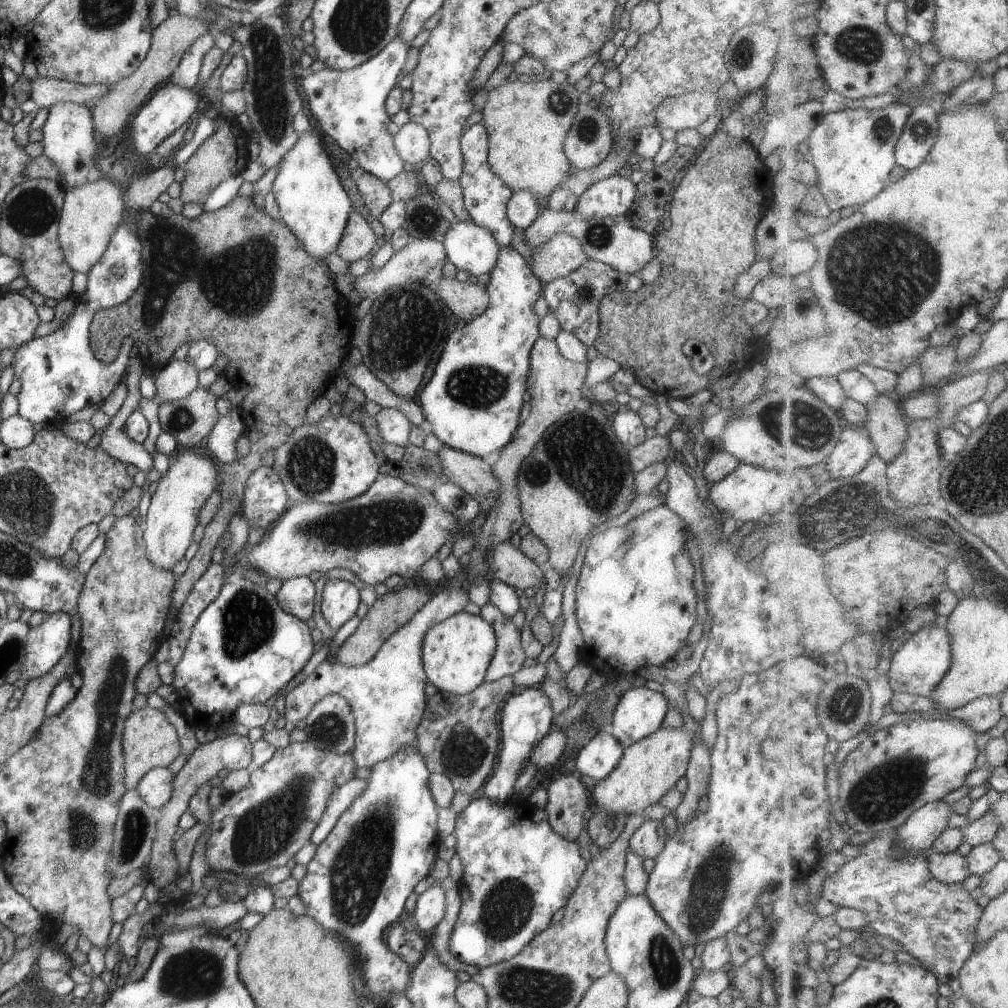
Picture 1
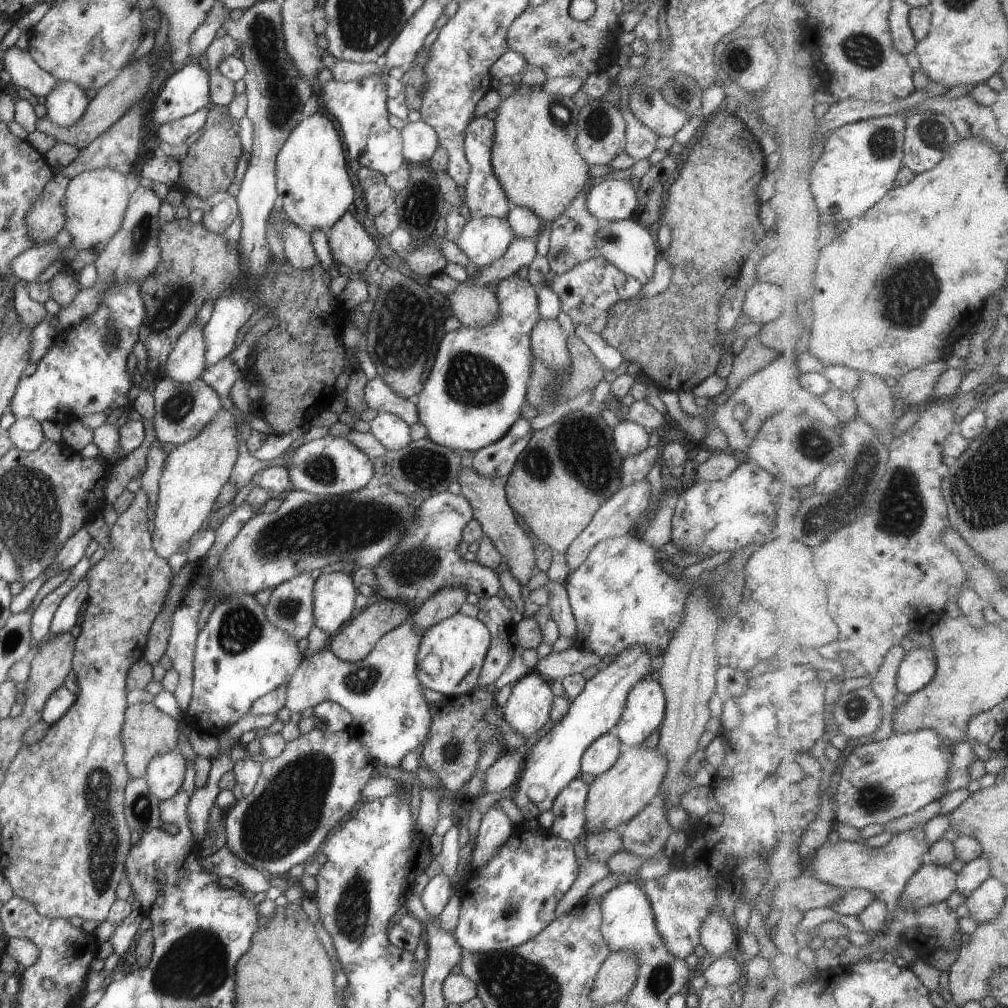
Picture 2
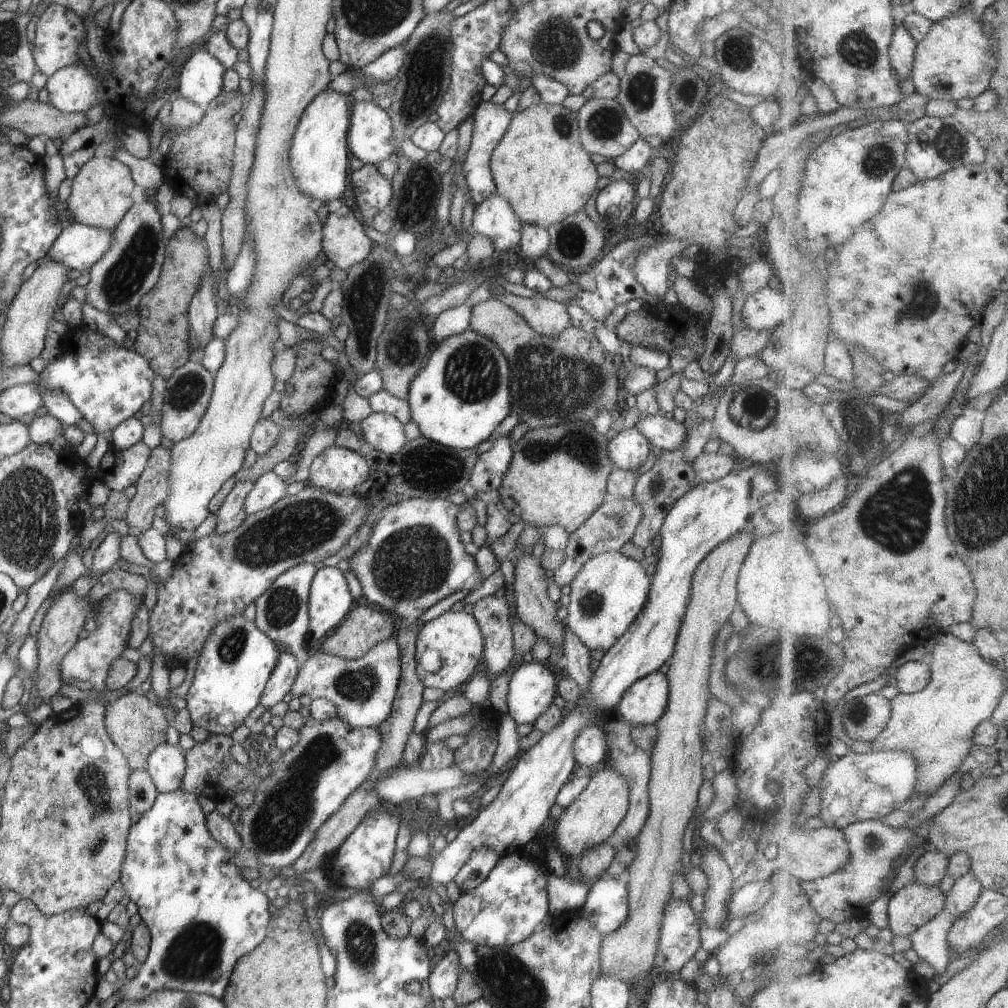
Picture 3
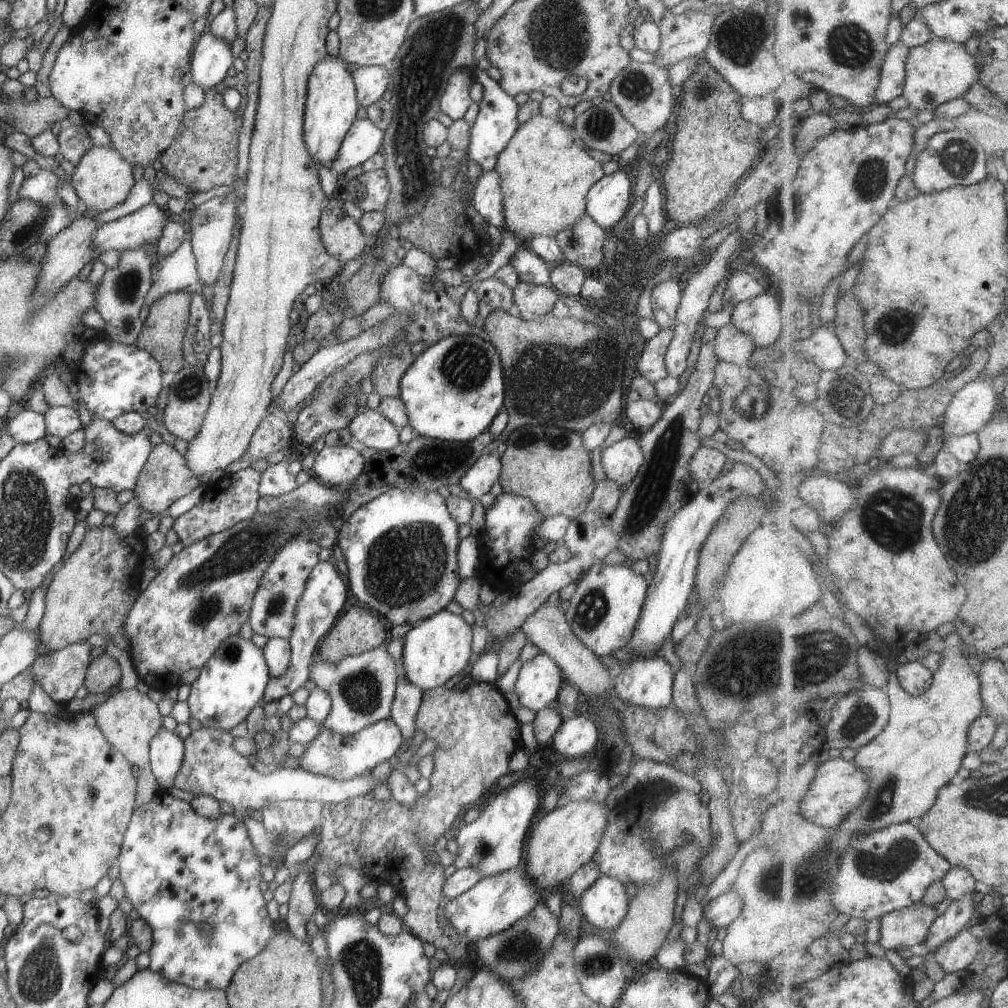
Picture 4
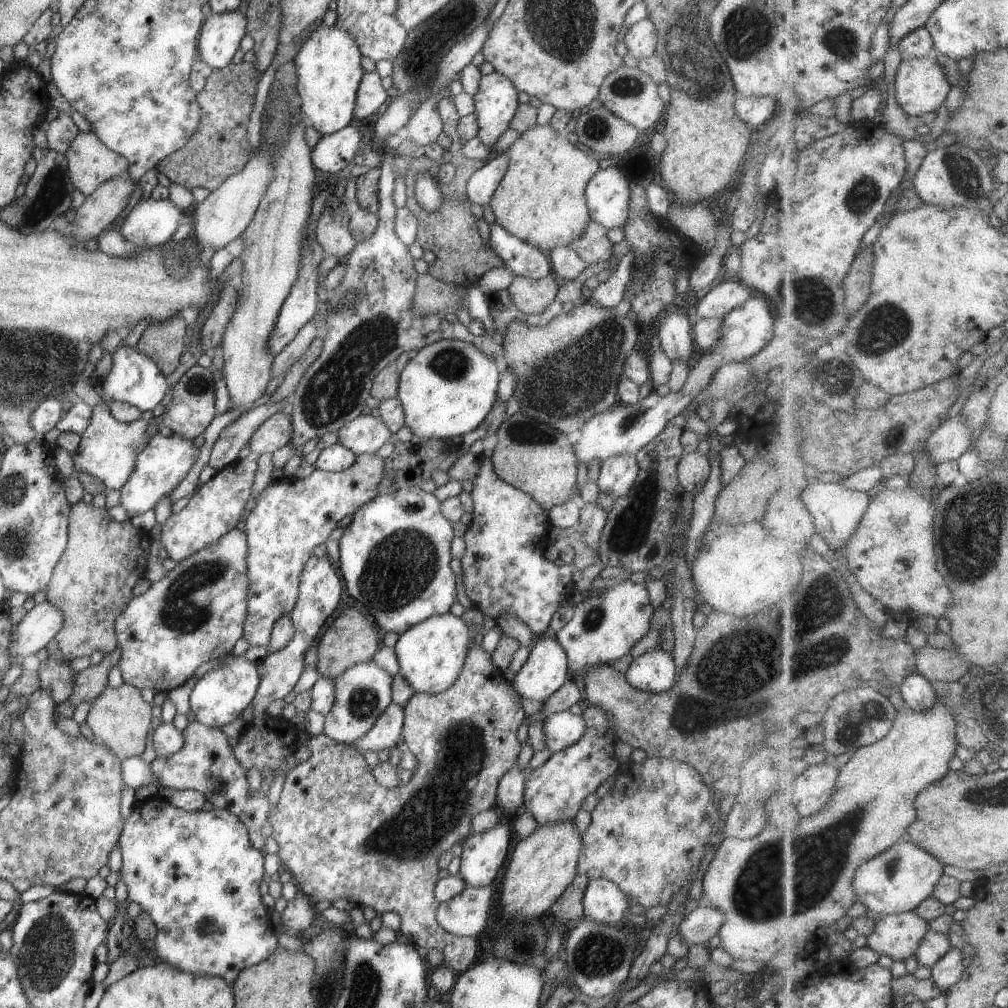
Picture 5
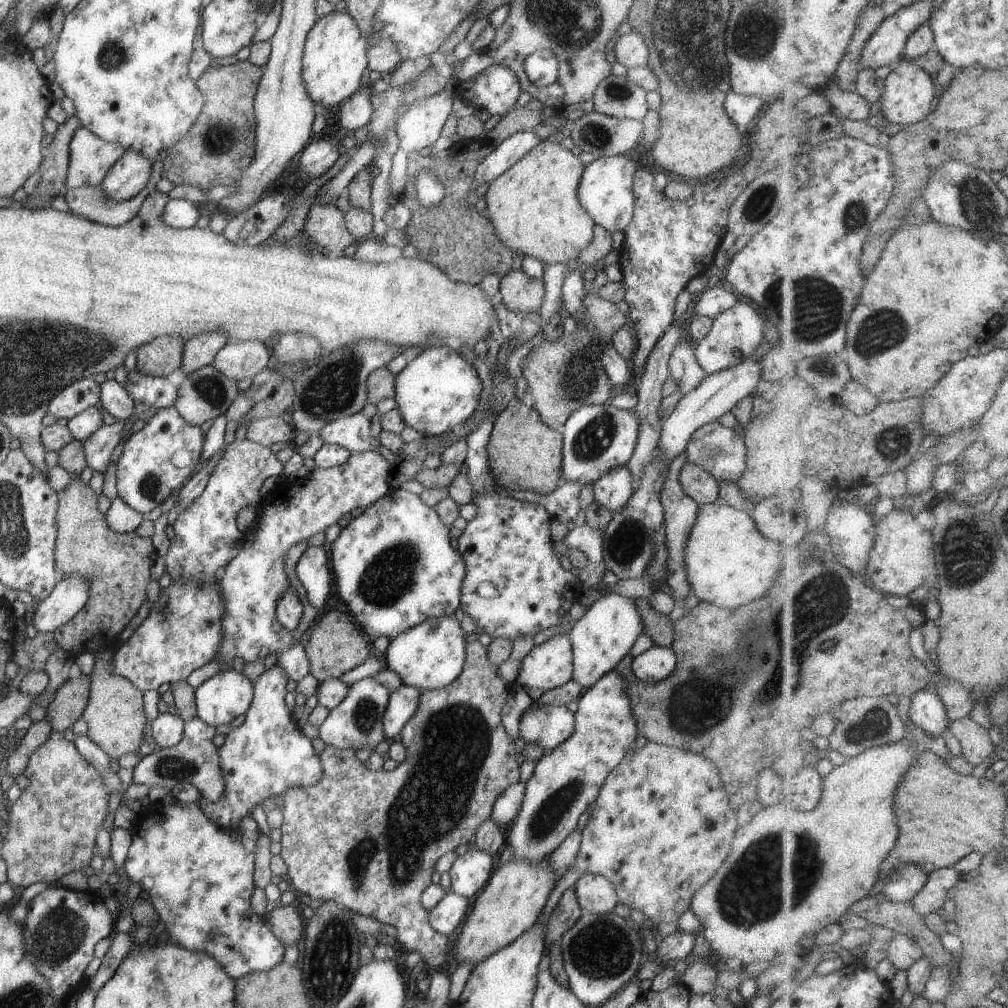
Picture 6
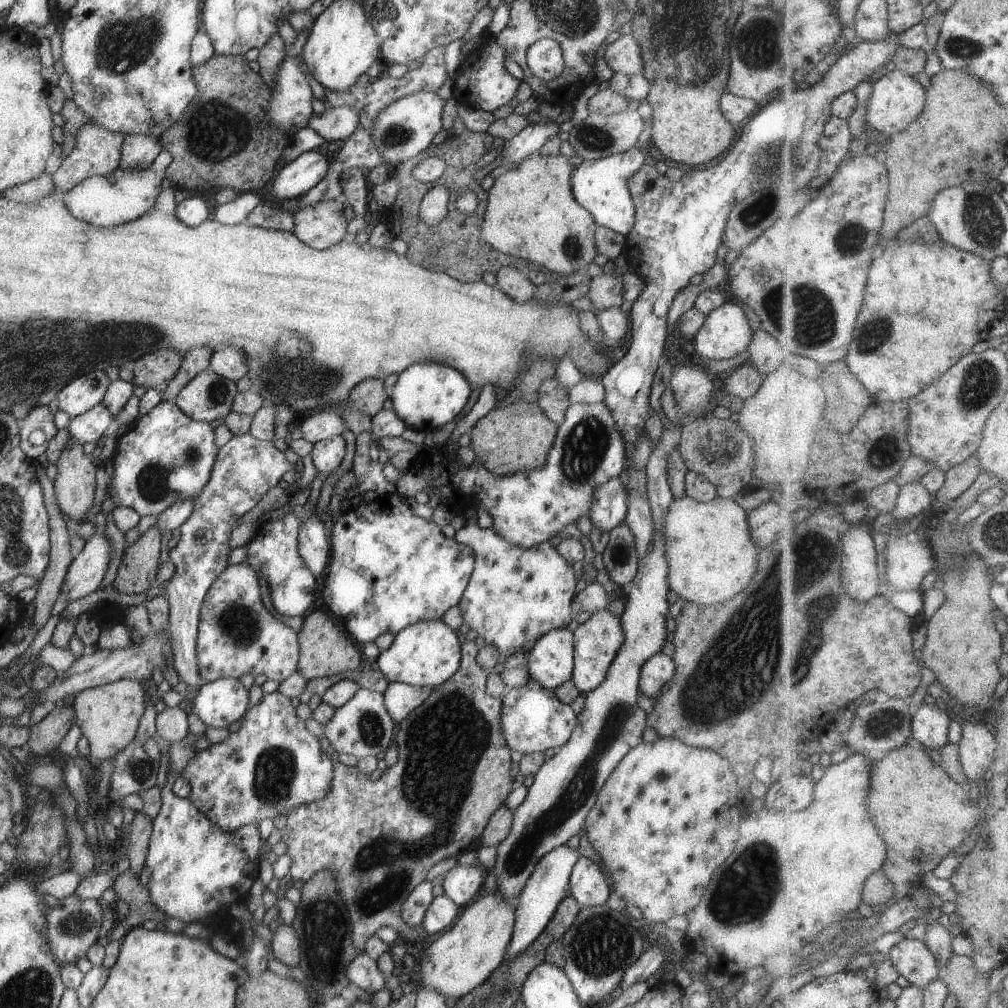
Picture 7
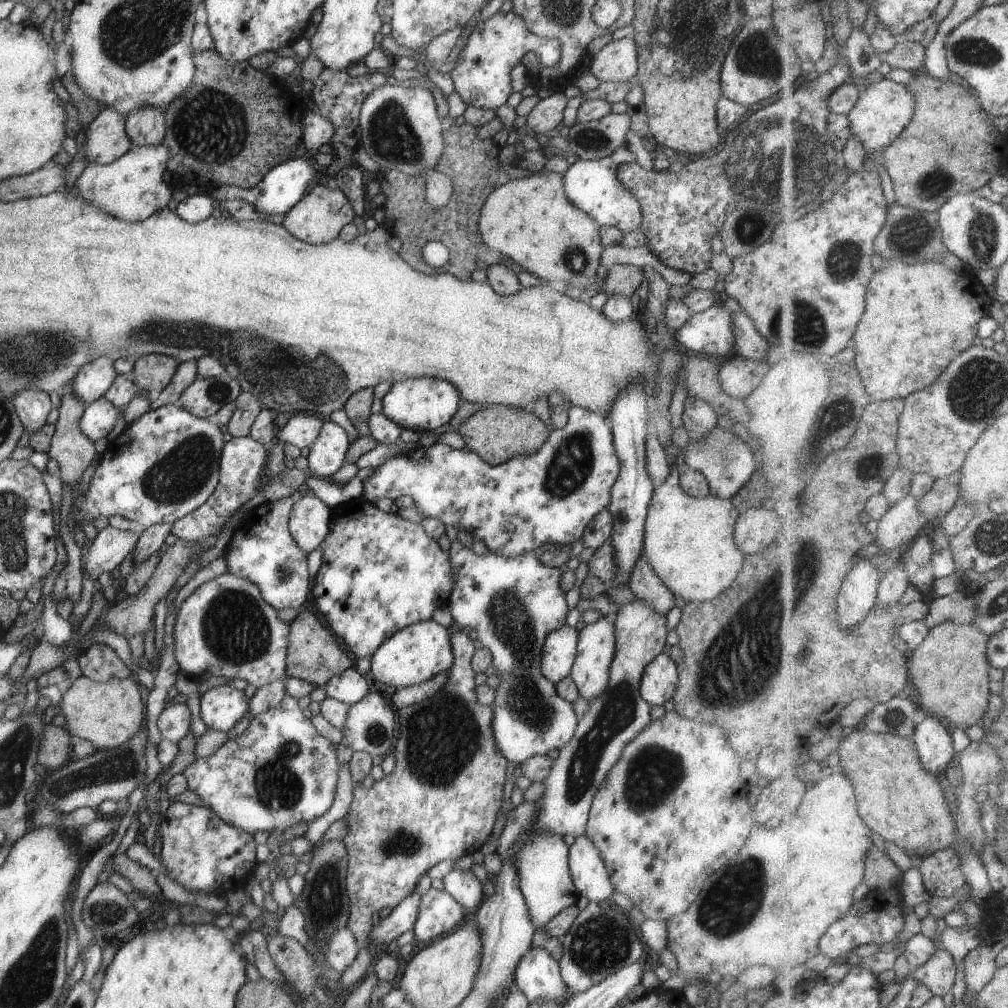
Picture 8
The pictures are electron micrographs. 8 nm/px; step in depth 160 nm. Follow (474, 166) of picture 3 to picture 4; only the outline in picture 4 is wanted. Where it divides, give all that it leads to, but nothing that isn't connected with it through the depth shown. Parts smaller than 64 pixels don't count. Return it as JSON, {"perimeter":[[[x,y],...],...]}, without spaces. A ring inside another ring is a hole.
{"perimeter":[[[474,67],[471,72],[474,80],[483,87],[483,96],[481,96],[481,100],[478,103],[479,111],[477,116],[475,116],[475,122],[470,128],[469,143],[465,157],[479,166],[477,175],[477,178],[479,178],[483,172],[493,170],[499,152],[505,148],[505,144],[509,142],[511,136],[517,130],[519,126],[516,118],[518,105],[513,97],[503,92],[498,82],[492,80],[484,69]]]}

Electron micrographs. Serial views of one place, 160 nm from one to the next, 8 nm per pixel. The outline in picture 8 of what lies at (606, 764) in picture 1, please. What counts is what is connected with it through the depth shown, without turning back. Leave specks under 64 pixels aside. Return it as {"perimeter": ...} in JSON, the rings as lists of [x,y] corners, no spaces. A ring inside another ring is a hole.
{"perimeter":[[[457,540],[452,542],[452,547],[449,554],[450,565],[452,566],[453,584],[450,586],[449,596],[446,598],[447,607],[452,616],[453,622],[457,622],[459,626],[469,626],[471,630],[475,630],[477,634],[477,640],[481,642],[482,646],[485,647],[491,653],[490,664],[496,668],[496,676],[500,679],[496,688],[494,689],[494,699],[492,704],[492,721],[491,730],[494,740],[495,748],[498,753],[501,753],[506,758],[507,762],[515,762],[516,764],[523,762],[526,758],[531,755],[545,755],[547,750],[558,749],[562,747],[573,734],[576,727],[577,716],[571,709],[571,703],[563,700],[556,691],[554,684],[547,680],[540,671],[540,656],[542,644],[545,636],[548,632],[558,629],[564,624],[565,615],[567,614],[567,606],[565,605],[565,599],[561,588],[559,588],[560,573],[557,567],[545,566],[541,561],[538,560],[538,550],[529,551],[528,553],[517,555],[516,557],[502,557],[497,556],[491,552],[485,554],[485,556],[477,556],[470,549],[464,548]]]}

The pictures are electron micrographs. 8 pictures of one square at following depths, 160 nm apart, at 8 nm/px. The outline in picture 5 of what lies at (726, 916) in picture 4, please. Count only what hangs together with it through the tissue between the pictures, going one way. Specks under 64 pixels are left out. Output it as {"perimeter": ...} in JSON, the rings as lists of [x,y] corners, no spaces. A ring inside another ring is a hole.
{"perimeter":[[[700,903],[690,913],[684,914],[677,925],[677,935],[687,945],[707,945],[723,919],[717,909]]]}

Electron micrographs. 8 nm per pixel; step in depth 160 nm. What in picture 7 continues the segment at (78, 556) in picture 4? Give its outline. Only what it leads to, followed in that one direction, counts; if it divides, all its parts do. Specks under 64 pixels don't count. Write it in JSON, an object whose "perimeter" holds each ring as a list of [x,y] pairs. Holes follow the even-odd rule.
{"perimeter":[[[71,439],[55,465],[57,474],[53,487],[58,510],[81,524],[87,520],[87,513],[93,506],[96,468],[91,456],[83,454],[82,444]],[[155,526],[149,528],[133,544],[126,544],[124,548],[125,550],[123,550],[121,562],[111,587],[122,594],[137,595],[145,593],[148,589],[155,586],[156,582],[155,574],[157,572],[159,554],[161,554],[159,530]]]}

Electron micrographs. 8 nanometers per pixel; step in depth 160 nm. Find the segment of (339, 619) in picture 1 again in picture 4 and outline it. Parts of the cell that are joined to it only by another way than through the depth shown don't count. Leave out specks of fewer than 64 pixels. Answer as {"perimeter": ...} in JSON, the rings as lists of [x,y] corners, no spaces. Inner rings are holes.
{"perimeter":[[[318,561],[313,566],[313,570],[311,570],[309,578],[305,582],[303,593],[297,600],[295,614],[293,614],[295,624],[293,624],[293,630],[291,630],[291,636],[288,639],[291,652],[289,666],[285,668],[285,672],[279,678],[270,678],[263,694],[261,694],[261,698],[257,700],[256,706],[279,701],[283,696],[291,695],[295,690],[298,690],[308,680],[309,662],[311,655],[317,648],[317,642],[321,640],[327,630],[330,630],[330,627],[333,627],[335,618],[341,612],[347,598],[347,583],[339,575],[333,561]]]}

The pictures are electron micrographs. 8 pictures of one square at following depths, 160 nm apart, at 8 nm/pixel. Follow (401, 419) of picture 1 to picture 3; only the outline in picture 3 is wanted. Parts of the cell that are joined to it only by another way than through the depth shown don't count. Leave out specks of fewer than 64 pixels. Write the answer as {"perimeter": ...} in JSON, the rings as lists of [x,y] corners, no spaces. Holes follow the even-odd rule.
{"perimeter":[[[371,413],[360,421],[363,438],[374,450],[396,454],[405,445],[404,426],[386,413]]]}

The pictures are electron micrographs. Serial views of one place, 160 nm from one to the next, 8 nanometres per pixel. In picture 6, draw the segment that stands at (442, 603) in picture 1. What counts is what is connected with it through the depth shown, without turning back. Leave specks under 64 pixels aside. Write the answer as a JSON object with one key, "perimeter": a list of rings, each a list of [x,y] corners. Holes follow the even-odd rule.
{"perimeter":[[[364,676],[347,685],[347,692],[318,726],[318,737],[325,745],[336,749],[374,749],[385,740],[382,716],[388,703],[389,691],[375,677]]]}

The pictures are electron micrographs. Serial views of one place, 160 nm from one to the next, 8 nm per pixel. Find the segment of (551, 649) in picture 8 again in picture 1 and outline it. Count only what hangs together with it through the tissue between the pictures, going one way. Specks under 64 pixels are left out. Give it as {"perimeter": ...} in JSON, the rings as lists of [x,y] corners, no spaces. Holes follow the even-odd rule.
{"perimeter":[[[539,686],[518,690],[506,698],[501,708],[501,722],[499,722],[499,728],[501,728],[499,760],[497,766],[493,768],[491,778],[483,786],[483,796],[487,800],[497,802],[497,804],[510,801],[513,785],[527,766],[529,752],[551,731],[552,718],[554,715],[549,698],[541,692]]]}

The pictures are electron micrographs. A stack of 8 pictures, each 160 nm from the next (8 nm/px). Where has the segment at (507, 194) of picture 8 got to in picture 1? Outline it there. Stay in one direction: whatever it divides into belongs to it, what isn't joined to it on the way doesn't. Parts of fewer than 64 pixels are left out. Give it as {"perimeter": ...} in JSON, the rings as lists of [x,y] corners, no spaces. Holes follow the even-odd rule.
{"perimeter":[[[518,78],[488,92],[480,123],[487,134],[487,164],[511,191],[527,188],[540,202],[571,174],[561,144],[579,109],[578,92],[569,84]]]}

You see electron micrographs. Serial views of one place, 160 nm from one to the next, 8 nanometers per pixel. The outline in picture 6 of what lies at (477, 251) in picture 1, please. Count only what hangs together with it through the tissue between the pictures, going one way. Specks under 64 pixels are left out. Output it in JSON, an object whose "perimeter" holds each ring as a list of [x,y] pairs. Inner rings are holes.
{"perimeter":[[[517,131],[502,140],[477,165],[473,176],[473,187],[482,182],[490,183],[528,153],[539,141],[540,138],[532,131]]]}

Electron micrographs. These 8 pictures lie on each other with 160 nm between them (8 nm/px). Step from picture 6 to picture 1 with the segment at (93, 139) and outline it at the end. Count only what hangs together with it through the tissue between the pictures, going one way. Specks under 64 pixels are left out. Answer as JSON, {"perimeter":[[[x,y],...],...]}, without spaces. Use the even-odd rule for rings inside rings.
{"perimeter":[[[97,178],[64,192],[64,202],[58,224],[58,242],[65,264],[75,274],[87,273],[101,258],[107,242],[125,214],[123,191],[108,178]]]}

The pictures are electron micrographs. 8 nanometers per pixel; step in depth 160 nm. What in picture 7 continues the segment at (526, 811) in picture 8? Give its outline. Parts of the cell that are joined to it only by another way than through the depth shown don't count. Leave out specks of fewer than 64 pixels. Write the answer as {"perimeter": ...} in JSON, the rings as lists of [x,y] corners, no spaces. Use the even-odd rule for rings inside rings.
{"perimeter":[[[565,843],[549,850],[547,854],[543,854],[533,872],[527,881],[523,890],[515,899],[515,924],[512,928],[511,940],[506,946],[506,954],[504,955],[503,960],[513,960],[519,956],[519,952],[527,950],[527,946],[541,934],[543,928],[547,926],[547,922],[551,919],[551,916],[555,913],[559,902],[565,896],[570,895],[569,892],[569,876],[575,862],[577,862],[579,854],[575,848],[569,848]]]}

